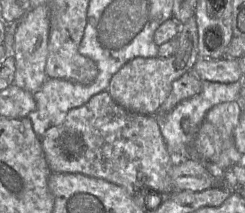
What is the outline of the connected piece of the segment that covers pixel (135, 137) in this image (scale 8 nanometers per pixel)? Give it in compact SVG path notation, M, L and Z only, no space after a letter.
M106 91L71 109L63 122L49 128L40 140L52 173L81 173L101 178L123 187L130 195L141 189L176 191L170 177L176 161L166 148L157 117L123 108Z

